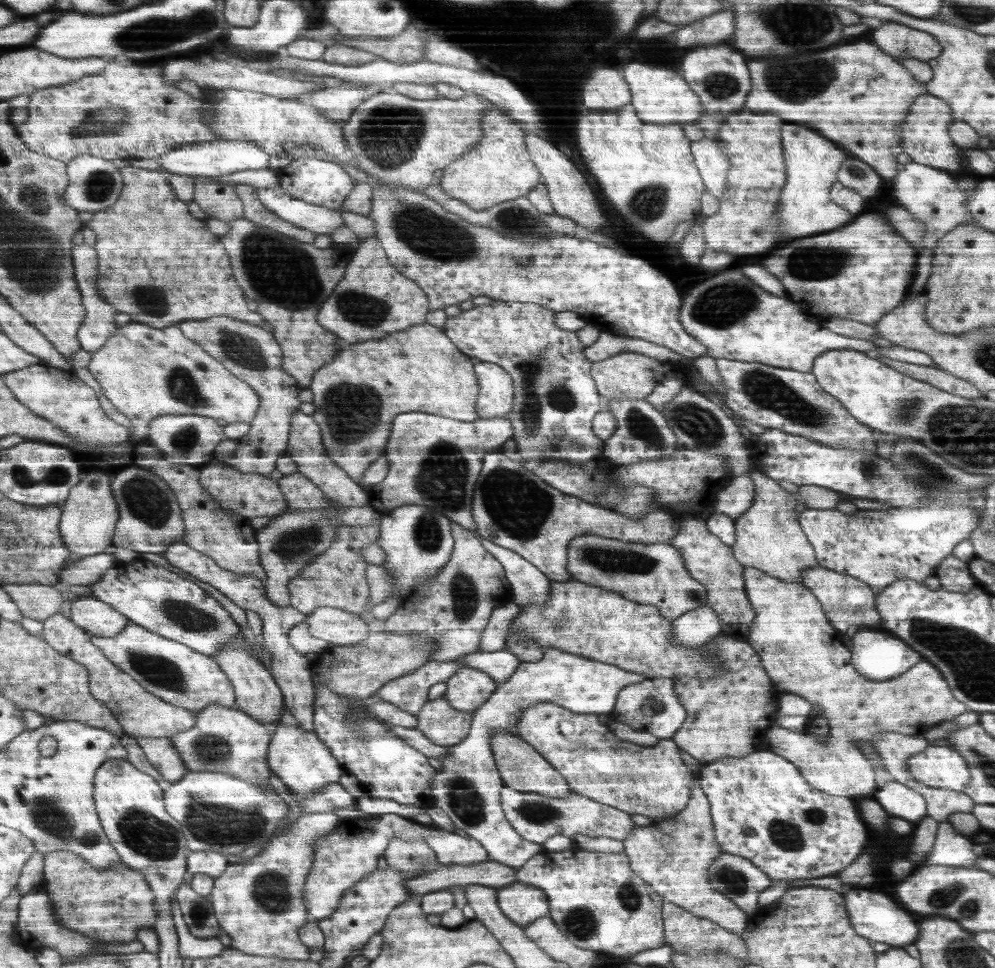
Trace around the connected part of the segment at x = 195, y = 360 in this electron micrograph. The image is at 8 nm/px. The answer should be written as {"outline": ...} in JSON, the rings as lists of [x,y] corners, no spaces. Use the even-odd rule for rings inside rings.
{"outline":[[[133,321],[126,326],[119,328],[118,333],[113,338],[110,338],[110,341],[104,345],[104,348],[94,353],[89,369],[104,387],[108,399],[111,402],[114,402],[114,405],[121,412],[128,415],[128,418],[132,419],[132,423],[134,423],[134,430],[131,431],[131,438],[134,439],[148,440],[152,422],[154,422],[158,416],[164,416],[164,414],[198,414],[202,416],[209,416],[210,418],[215,418],[216,420],[225,420],[229,424],[237,422],[250,423],[253,418],[257,416],[257,412],[261,407],[261,396],[259,396],[256,391],[254,391],[254,388],[246,382],[246,379],[238,377],[238,375],[234,374],[229,367],[224,366],[222,361],[214,358],[214,355],[210,354],[210,352],[202,345],[196,343],[193,339],[188,338],[188,336],[185,336],[185,333],[181,330],[179,325],[167,327],[166,329],[158,329],[157,327]]]}

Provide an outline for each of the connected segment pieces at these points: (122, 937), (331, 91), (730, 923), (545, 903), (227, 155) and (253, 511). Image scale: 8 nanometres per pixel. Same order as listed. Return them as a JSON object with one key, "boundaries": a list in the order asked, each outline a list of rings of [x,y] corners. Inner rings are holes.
{"boundaries":[[[[74,852],[50,853],[45,862],[43,882],[35,889],[38,888],[50,894],[56,914],[66,928],[96,940],[116,944],[136,942],[142,928],[156,930],[158,924],[157,892],[142,871],[123,860],[110,865],[110,869],[98,869],[86,857]]],[[[342,84],[334,88],[323,88],[318,92],[304,93],[291,99],[314,106],[318,114],[322,114],[324,118],[346,120],[364,102],[364,96],[366,96],[366,88],[354,88]]],[[[698,774],[693,776],[690,802],[677,817],[672,823],[657,822],[646,827],[639,826],[622,840],[623,852],[629,855],[634,873],[644,879],[664,900],[741,935],[749,926],[749,915],[737,903],[709,886],[710,863],[722,855],[722,848],[714,836],[709,798],[699,783]]],[[[516,882],[496,890],[496,902],[500,911],[519,927],[527,927],[539,918],[549,915],[549,898],[537,887]]],[[[220,140],[214,142],[194,143],[183,147],[178,147],[159,158],[162,168],[168,173],[192,175],[193,177],[202,175],[222,176],[241,170],[266,169],[269,166],[269,154],[254,141],[243,140]]],[[[214,460],[209,465],[202,467],[201,472],[202,484],[206,490],[209,490],[210,494],[218,500],[221,508],[230,510],[234,515],[240,514],[253,521],[258,517],[274,517],[283,514],[288,508],[279,484],[269,475],[244,473],[240,469],[236,469],[234,465],[228,464],[228,460]]]]}

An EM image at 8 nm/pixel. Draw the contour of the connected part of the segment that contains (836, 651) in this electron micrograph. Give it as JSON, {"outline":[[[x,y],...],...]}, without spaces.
{"outline":[[[746,567],[746,578],[750,578],[750,598],[754,598],[758,614],[762,614],[762,618],[758,618],[758,630],[754,630],[754,638],[750,638],[749,643],[760,655],[762,666],[770,674],[770,681],[779,690],[788,689],[790,693],[820,703],[824,707],[823,717],[829,721],[826,745],[820,745],[810,734],[778,728],[776,724],[766,734],[768,750],[792,762],[806,783],[815,790],[838,797],[873,796],[877,790],[875,765],[865,758],[854,741],[870,741],[878,731],[924,735],[940,722],[950,722],[969,710],[965,703],[954,696],[941,671],[924,659],[896,678],[882,681],[866,678],[853,665],[852,650],[844,645],[844,634],[828,621],[821,601],[809,587],[803,583],[774,578],[773,575],[752,567]]]}

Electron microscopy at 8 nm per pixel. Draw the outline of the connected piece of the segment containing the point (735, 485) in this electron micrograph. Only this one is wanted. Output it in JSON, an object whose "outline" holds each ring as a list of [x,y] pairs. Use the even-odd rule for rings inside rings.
{"outline":[[[749,472],[736,476],[725,484],[717,493],[713,508],[718,514],[727,514],[730,518],[740,518],[750,506],[754,504],[756,498],[756,487]]]}

